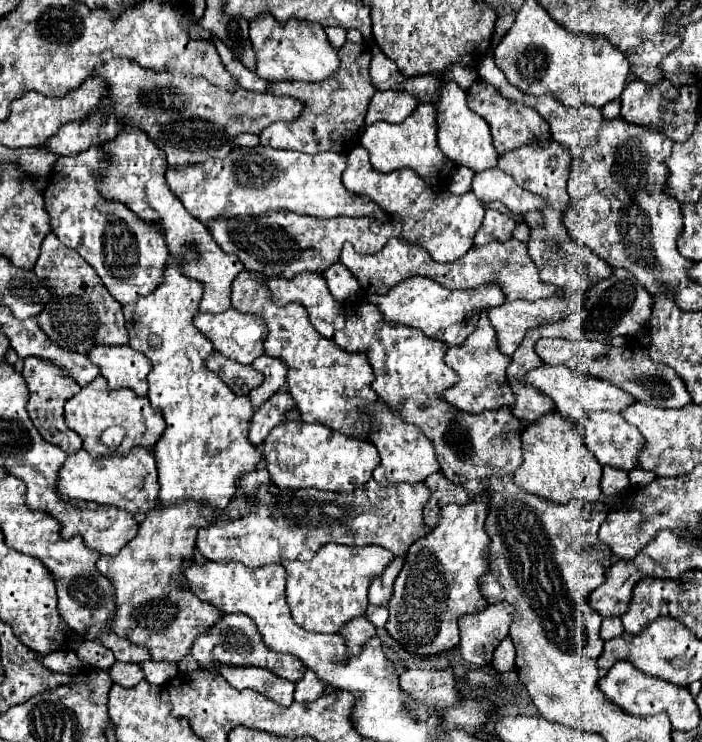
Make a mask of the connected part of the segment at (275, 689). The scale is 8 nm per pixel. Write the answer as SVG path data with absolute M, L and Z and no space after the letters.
M221 666L223 678L237 690L253 688L263 696L269 696L269 700L289 706L293 704L293 688L295 684L289 680L281 680L279 676L271 674L265 668L227 668Z

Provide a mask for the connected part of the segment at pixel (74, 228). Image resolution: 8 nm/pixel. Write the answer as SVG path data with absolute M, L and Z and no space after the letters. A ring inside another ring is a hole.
M97 146L77 156L59 156L43 198L45 210L51 216L51 230L57 238L77 250L97 270L117 302L129 304L161 284L169 250L161 226L137 218L125 204L107 200L101 194L99 176L105 172L107 162L103 148Z

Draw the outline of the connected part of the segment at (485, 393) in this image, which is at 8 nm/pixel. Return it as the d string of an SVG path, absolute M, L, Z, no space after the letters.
M487 310L481 312L479 324L469 334L469 338L461 346L449 346L445 355L445 362L453 368L459 376L459 382L445 392L441 392L441 398L447 400L449 404L457 404L457 408L469 412L469 414L481 414L485 410L497 410L501 406L513 406L515 398L505 382L505 368L511 362L511 356L505 356L497 348L497 336L495 330L489 322Z

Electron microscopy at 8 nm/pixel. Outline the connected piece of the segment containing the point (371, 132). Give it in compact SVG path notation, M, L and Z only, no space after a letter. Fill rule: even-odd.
M421 104L417 110L401 124L375 122L365 128L361 136L361 146L369 152L371 166L375 172L393 172L401 168L411 168L427 184L447 184L451 178L453 162L437 146L437 126L435 126L435 108L433 104Z

